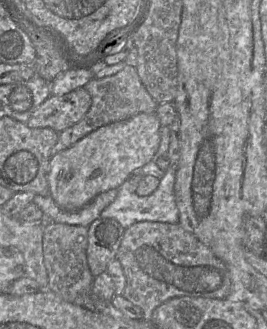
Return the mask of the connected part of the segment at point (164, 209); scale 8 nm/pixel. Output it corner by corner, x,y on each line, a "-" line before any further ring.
151,160
140,169
136,169
133,173
138,175
153,175
160,179
158,188
148,196
139,196
136,193
136,187
131,185
126,180
120,187
118,187
118,193
112,203
103,209
99,218
111,218
115,219
124,229
127,229
131,225
141,222
164,222
170,224
179,223
179,210
175,199
175,181
176,181
177,165
170,165
166,170
166,173
162,173
159,169
156,161

